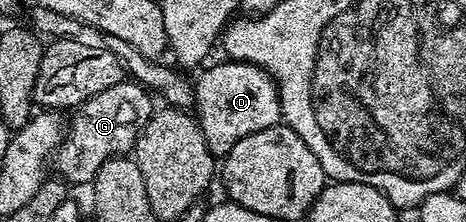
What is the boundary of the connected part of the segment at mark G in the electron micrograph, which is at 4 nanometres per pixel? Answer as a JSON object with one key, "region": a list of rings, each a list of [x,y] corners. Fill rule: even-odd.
{"region":[[[126,79],[84,101],[72,114],[73,121],[71,117],[65,138],[61,140],[61,145],[56,151],[55,165],[57,161],[57,169],[62,173],[58,174],[70,186],[88,186],[99,171],[99,167],[107,163],[107,159],[128,154],[136,146],[141,128],[149,122],[149,118],[155,112],[152,100],[154,101],[154,98],[150,90],[144,85]]]}

